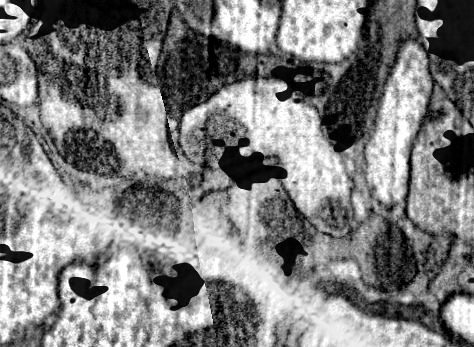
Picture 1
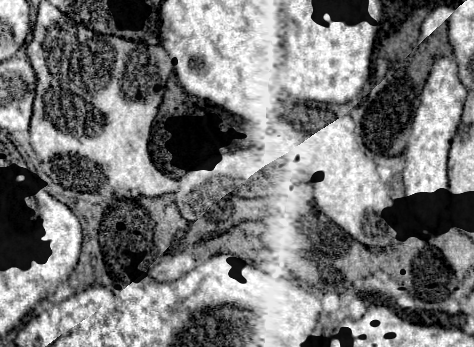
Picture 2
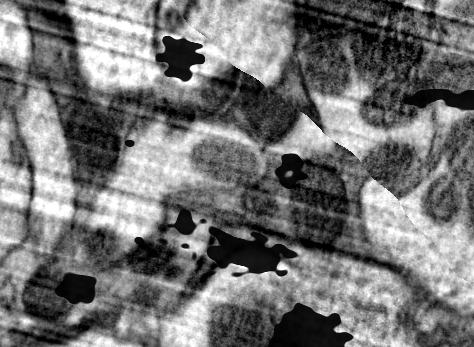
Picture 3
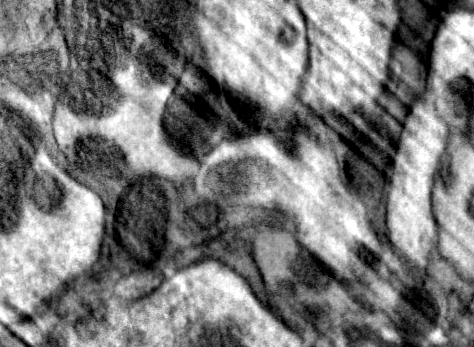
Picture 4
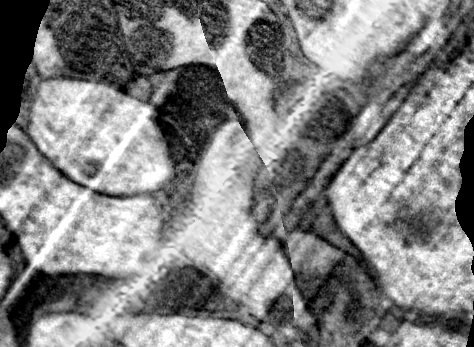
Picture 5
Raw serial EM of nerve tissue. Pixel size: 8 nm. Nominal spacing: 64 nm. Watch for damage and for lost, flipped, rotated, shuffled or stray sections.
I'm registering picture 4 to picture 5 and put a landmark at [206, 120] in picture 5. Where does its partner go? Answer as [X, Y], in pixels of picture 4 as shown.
[214, 136]

